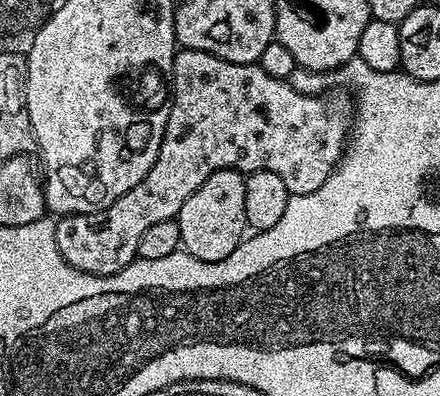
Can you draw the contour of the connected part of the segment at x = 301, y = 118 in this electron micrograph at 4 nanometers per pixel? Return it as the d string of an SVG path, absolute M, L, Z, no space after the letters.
M185 48L173 55L172 67L170 69L170 87L172 90L170 118L166 122L166 130L160 143L158 158L154 162L154 166L150 166L146 178L142 178L142 182L138 182L138 186L134 186L126 194L122 194L122 198L118 198L111 206L103 208L100 212L78 214L77 216L61 216L56 220L54 238L58 242L58 250L62 254L62 258L66 258L66 262L71 268L77 268L86 274L94 274L95 276L109 276L110 274L121 272L125 266L137 259L138 242L142 238L144 231L149 226L154 226L154 222L175 220L182 210L182 202L186 202L186 198L190 198L190 194L194 194L194 190L198 190L198 186L202 186L202 182L206 182L206 178L210 178L210 174L214 174L218 170L235 168L236 171L245 174L249 172L278 174L278 178L282 178L282 182L286 182L288 193L293 196L301 196L302 194L310 194L314 190L318 190L322 186L322 182L326 182L326 178L330 178L330 174L336 169L336 165L340 163L340 158L346 151L346 141L350 135L349 101L347 104L342 97L332 96L336 94L323 96L294 90L294 86L290 86L287 80L279 80L270 74L266 74L266 70L262 70L259 63L235 64L234 62L226 62L214 54L206 54L205 52Z

